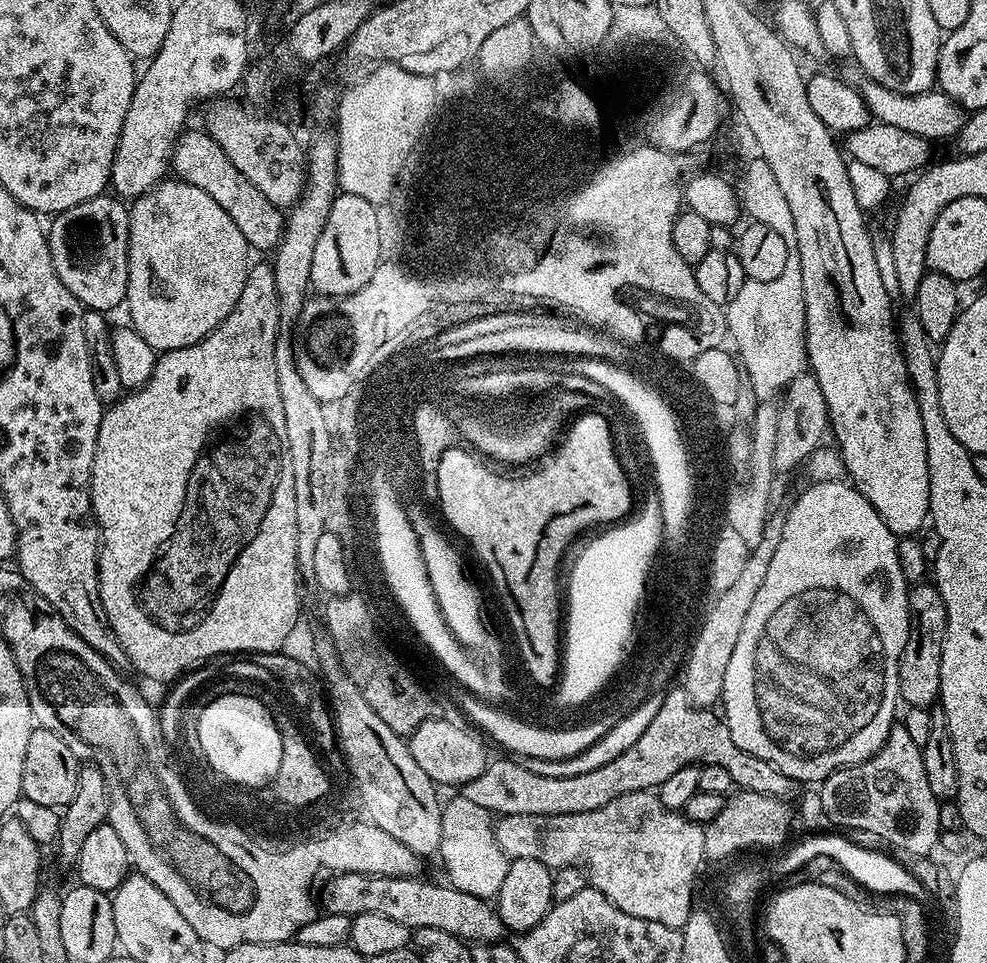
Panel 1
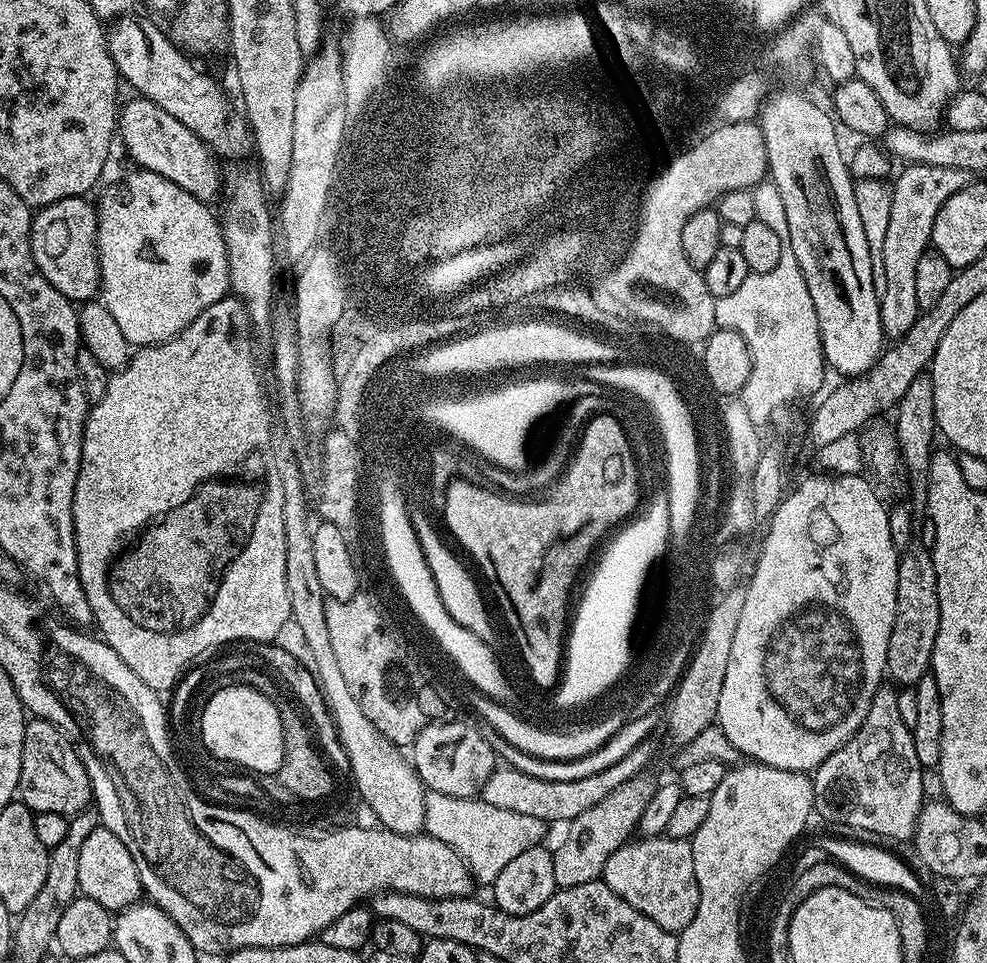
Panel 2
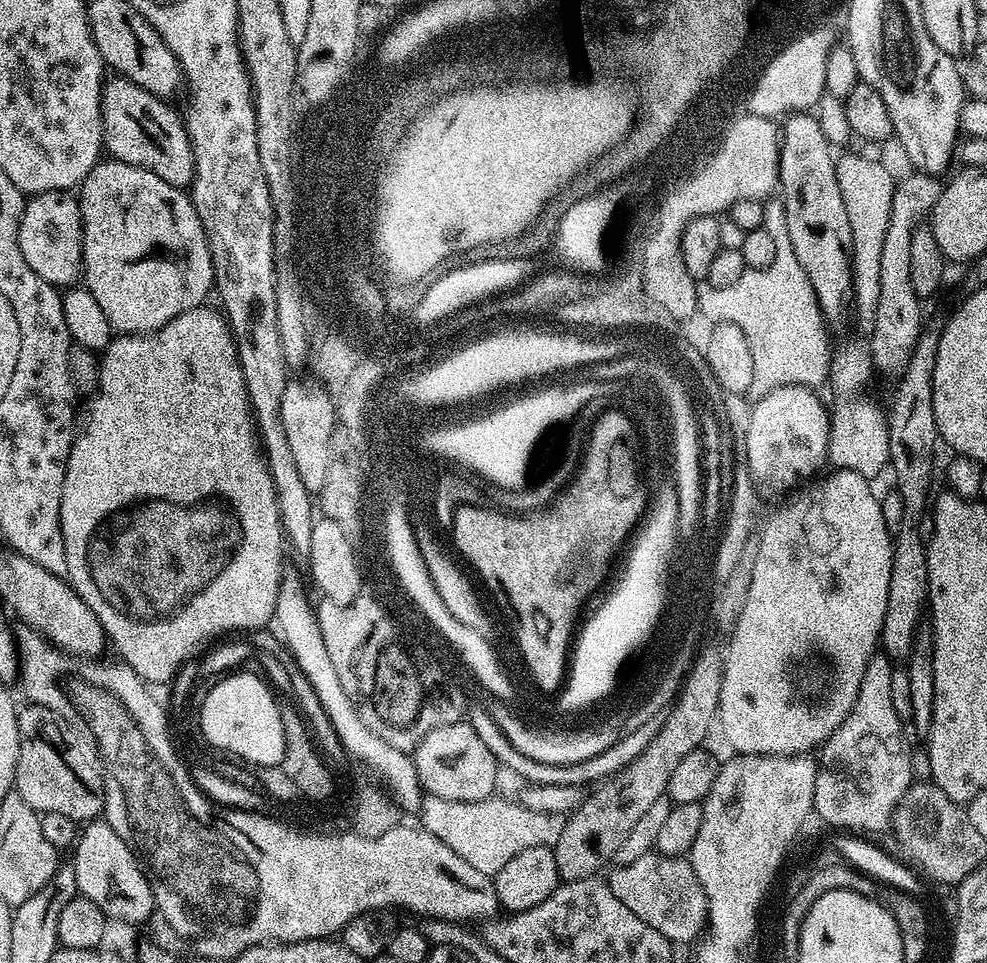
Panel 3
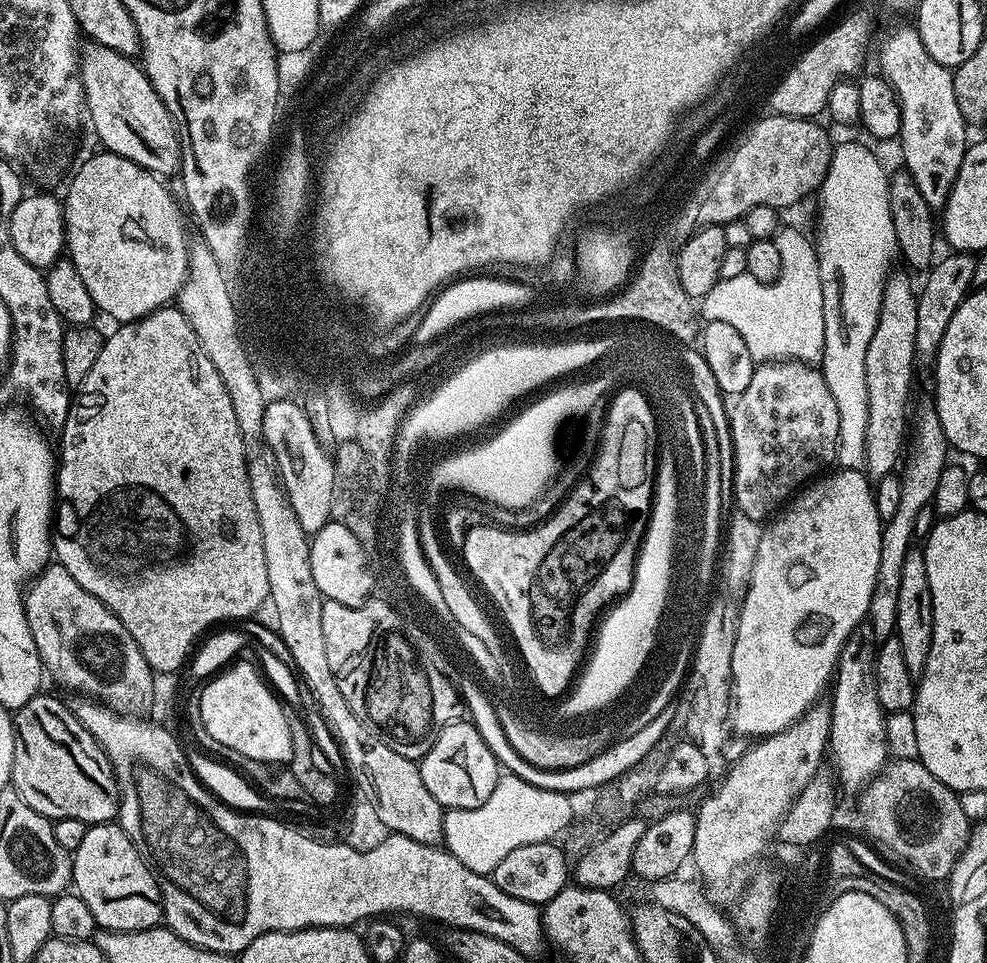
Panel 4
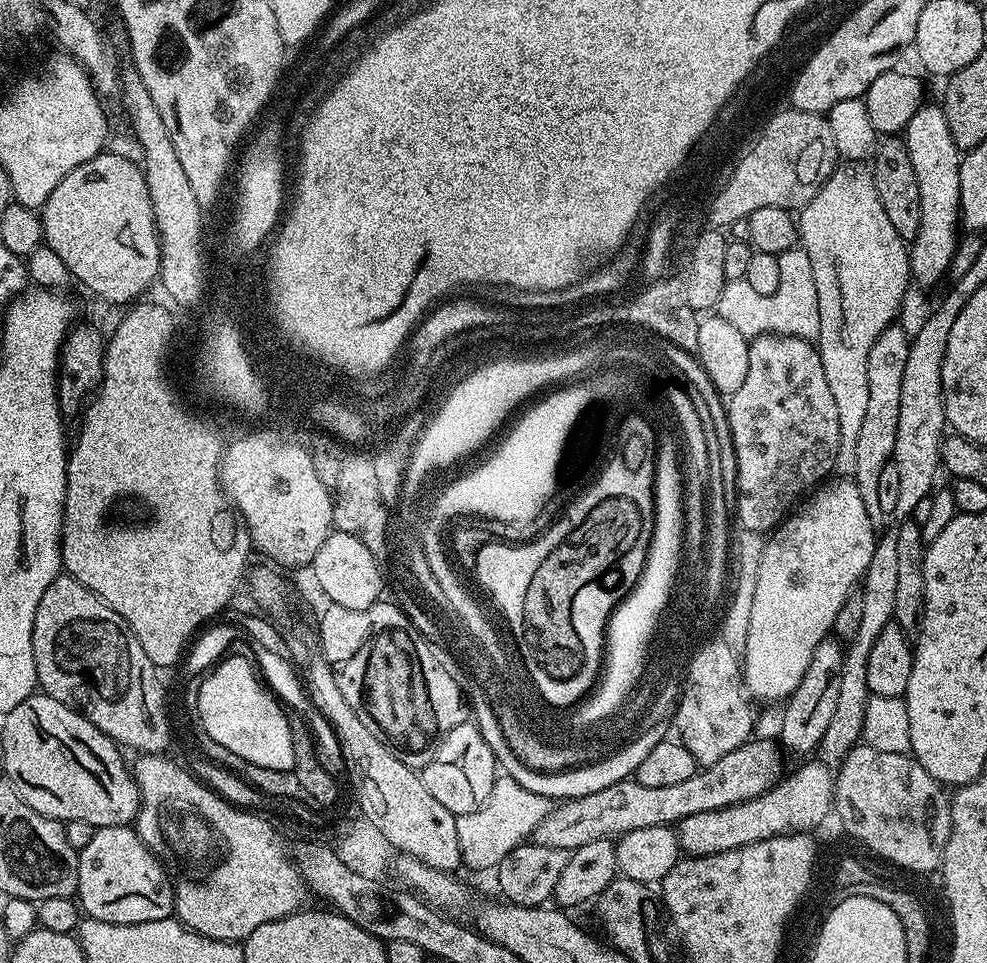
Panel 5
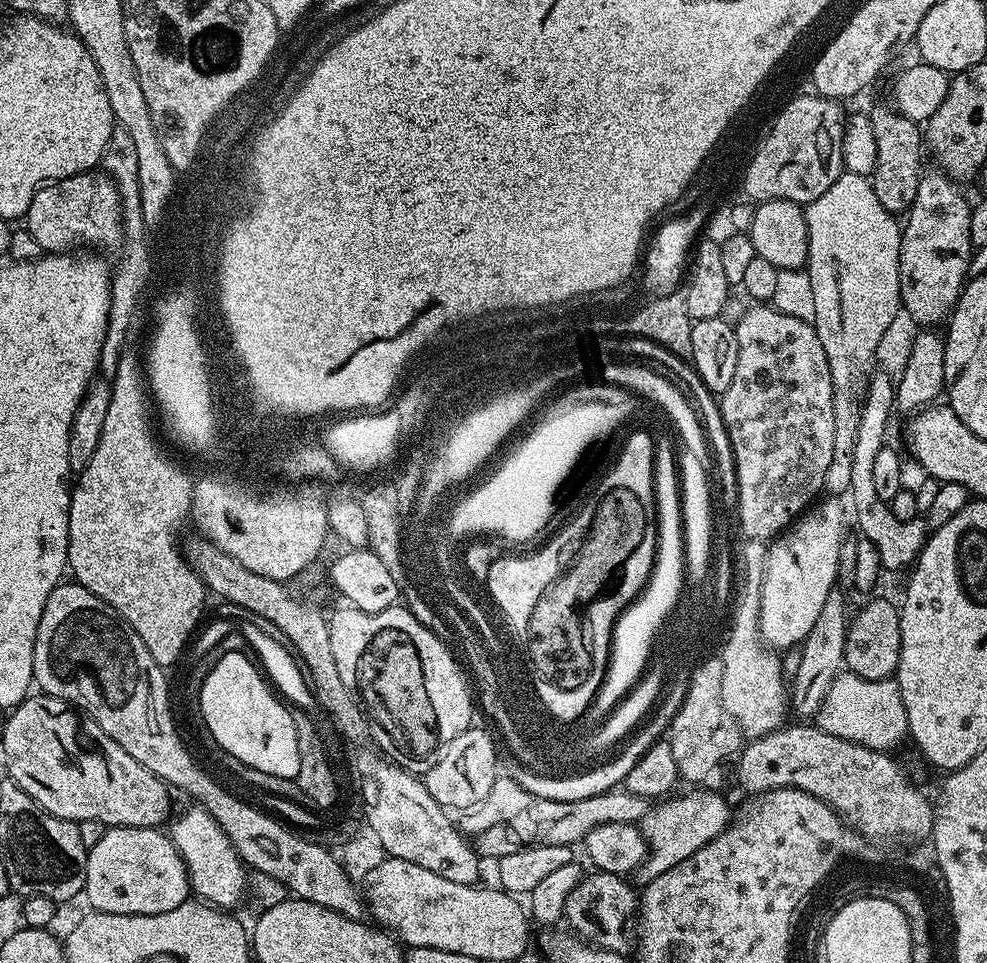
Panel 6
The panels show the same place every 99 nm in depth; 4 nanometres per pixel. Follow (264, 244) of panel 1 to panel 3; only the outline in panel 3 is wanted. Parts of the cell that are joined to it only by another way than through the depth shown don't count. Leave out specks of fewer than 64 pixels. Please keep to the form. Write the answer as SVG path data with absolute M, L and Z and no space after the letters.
M123 78L105 79L102 90L102 130L104 131L104 148L109 157L121 160L134 166L142 166L150 170L150 174L158 174L170 186L187 189L196 173L194 154L192 153L192 139L184 129L181 113L171 108L171 103L165 102L161 97L142 90L134 82Z

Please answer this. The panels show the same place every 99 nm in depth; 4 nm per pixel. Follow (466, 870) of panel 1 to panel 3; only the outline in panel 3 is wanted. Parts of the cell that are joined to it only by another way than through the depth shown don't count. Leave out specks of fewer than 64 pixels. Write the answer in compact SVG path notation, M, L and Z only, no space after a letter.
M425 795L420 801L418 819L421 821L419 820L419 823L424 831L434 834L434 838L446 842L446 846L450 846L450 850L454 850L454 854L458 854L458 858L466 858L466 862L470 862L470 866L474 866L474 870L482 870L482 874L491 877L495 877L496 872L502 870L502 866L506 866L506 862L510 862L510 858L514 858L514 854L519 854L521 850L530 850L530 846L552 848L556 845L558 834L562 834L565 817L558 814L546 814L542 810L530 810L516 798L512 798L512 800L496 799L454 802L446 798Z

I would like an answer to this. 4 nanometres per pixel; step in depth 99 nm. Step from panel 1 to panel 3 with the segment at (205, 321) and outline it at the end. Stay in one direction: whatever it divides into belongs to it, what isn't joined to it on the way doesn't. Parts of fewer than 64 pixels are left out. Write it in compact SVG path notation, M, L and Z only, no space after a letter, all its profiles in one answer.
M104 158L92 167L90 174L86 174L84 183L78 189L78 199L80 201L80 213L82 214L82 250L84 251L82 284L83 287L90 290L90 294L94 294L98 306L102 306L106 318L110 318L112 327L117 333L143 334L145 332L156 332L174 318L178 318L178 314L182 314L191 308L201 307L207 301L204 299L211 292L213 295L216 283L216 267L212 261L212 251L208 245L208 236L204 233L202 222L192 205L191 195L185 189L170 186L170 182L158 178L158 174L150 174L150 170L146 170L142 166L127 164L115 158Z

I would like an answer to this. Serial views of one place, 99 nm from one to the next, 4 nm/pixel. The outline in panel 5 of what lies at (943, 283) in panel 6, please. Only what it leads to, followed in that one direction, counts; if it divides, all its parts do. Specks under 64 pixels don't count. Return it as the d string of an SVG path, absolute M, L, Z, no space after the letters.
M925 102L910 118L906 129L906 143L914 175L918 177L918 194L922 194L922 226L910 242L908 261L912 280L924 288L932 288L940 279L948 276L958 233L962 228L960 219L960 161L962 150L950 134L946 114L939 103Z

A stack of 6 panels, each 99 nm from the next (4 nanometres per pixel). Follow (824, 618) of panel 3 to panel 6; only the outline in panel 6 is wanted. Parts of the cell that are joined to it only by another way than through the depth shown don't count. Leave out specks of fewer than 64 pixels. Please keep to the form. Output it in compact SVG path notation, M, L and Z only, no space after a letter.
M824 499L801 512L767 545L760 591L760 639L769 649L795 649L803 644L826 598L837 587L840 547L844 544L848 524L850 528L850 520L847 515L844 517L844 508L836 501L839 499Z

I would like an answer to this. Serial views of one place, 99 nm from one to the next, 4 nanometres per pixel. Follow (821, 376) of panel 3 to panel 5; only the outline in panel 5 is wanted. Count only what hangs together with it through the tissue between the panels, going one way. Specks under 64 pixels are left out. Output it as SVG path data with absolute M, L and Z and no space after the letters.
M799 246L787 248L778 256L778 290L774 294L757 294L750 282L730 280L724 285L722 298L718 298L715 315L726 318L730 326L742 330L749 338L765 336L773 332L779 336L797 336L815 341L820 335L818 318L818 289L814 286L814 270L810 266L810 254Z

